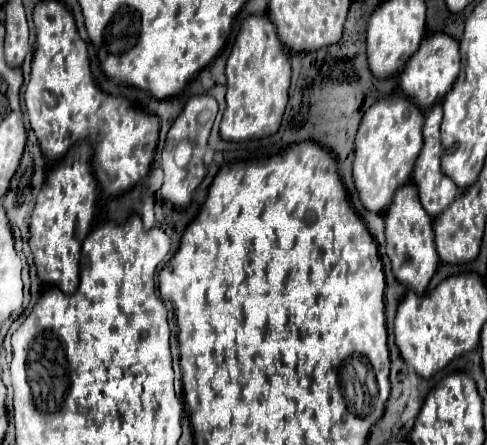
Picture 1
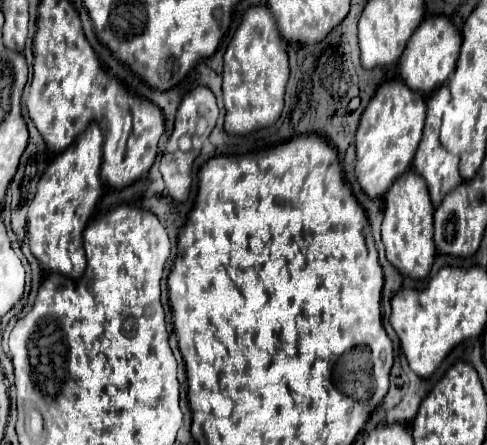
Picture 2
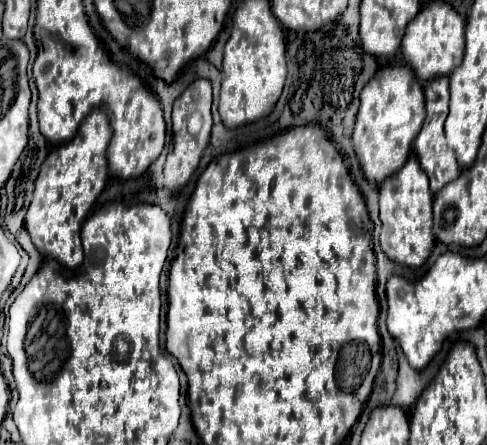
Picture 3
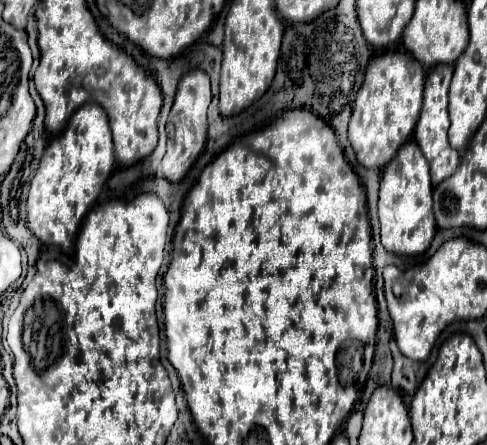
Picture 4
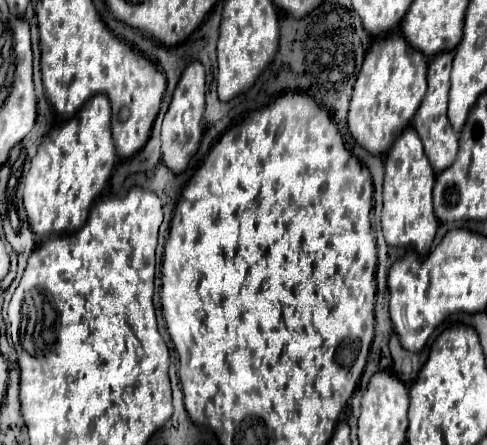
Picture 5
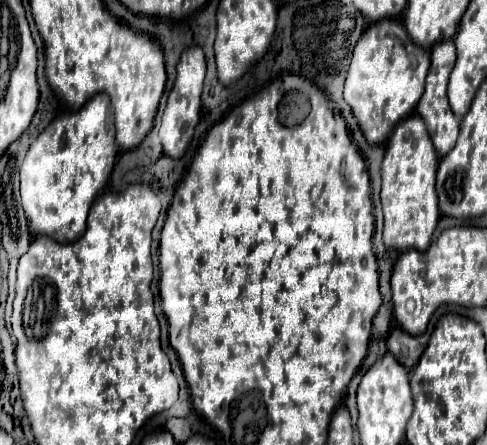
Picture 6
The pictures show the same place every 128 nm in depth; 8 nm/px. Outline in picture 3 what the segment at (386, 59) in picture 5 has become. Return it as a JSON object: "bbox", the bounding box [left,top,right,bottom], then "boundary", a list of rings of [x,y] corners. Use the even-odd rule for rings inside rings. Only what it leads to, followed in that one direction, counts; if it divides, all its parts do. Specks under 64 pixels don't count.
{"bbox":[352,66,426,182],"boundary":[[[386,66],[364,86],[360,96],[360,112],[352,134],[354,152],[368,182],[382,182],[396,174],[412,154],[412,142],[426,118],[422,84],[412,76],[408,66]]]}

